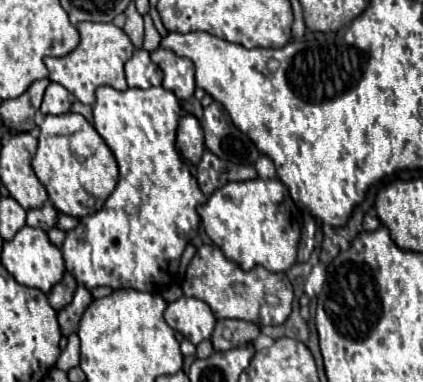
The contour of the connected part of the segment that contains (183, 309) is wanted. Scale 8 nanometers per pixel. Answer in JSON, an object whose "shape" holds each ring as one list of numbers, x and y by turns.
{"shape":[[181,297,169,303,165,309,165,321,193,345,211,339,217,323,211,307,195,297]]}

